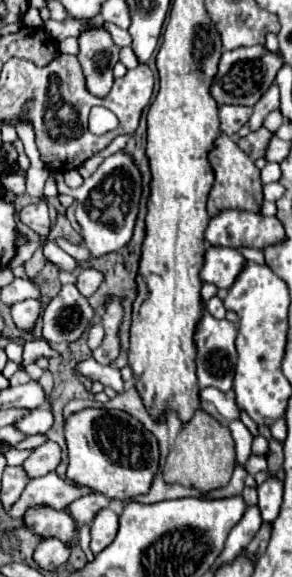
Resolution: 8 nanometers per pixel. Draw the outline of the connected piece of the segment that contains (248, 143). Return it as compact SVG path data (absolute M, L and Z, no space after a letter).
M260 128L256 132L250 132L246 138L240 138L238 140L238 146L252 158L252 160L258 160L266 154L266 148L268 148L268 142L274 134L266 128Z

